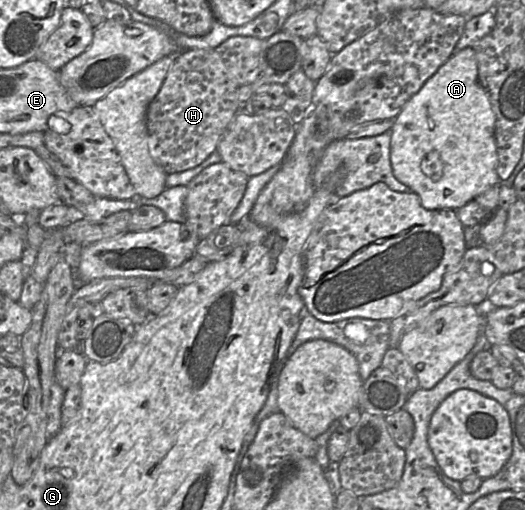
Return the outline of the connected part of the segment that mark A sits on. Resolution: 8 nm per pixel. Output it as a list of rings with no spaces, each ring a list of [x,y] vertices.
[[[472,47],[452,54],[393,119],[390,161],[394,176],[410,187],[419,196],[422,206],[429,210],[457,210],[495,184],[500,184],[495,114],[487,92],[479,82],[477,57]]]

